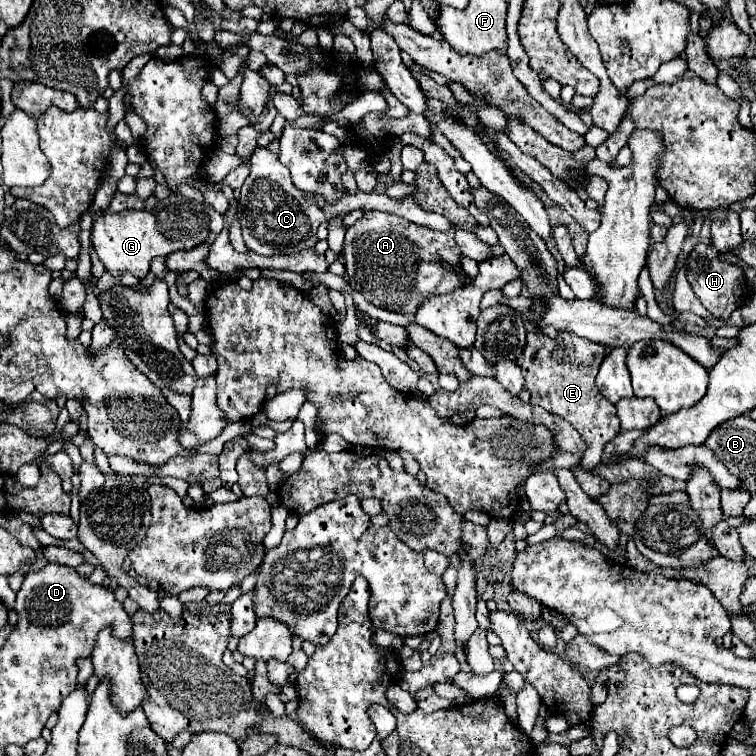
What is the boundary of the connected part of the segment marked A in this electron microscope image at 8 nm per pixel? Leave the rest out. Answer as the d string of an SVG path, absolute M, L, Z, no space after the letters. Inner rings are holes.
M366 213L358 219L346 231L342 257L348 283L354 291L360 291L372 305L402 315L414 315L418 305L430 295L448 293L464 285L460 277L444 273L444 267L440 265L440 261L460 265L462 253L456 249L452 233L422 229L420 225L412 225L410 221L388 213Z

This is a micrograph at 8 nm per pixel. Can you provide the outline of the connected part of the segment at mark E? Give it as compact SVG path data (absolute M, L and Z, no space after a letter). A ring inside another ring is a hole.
M540 329L528 331L528 341L524 347L524 359L520 363L526 389L530 391L530 405L544 407L548 413L558 415L572 423L582 437L588 441L588 453L584 455L580 467L594 469L600 463L604 445L616 437L620 431L620 421L616 417L616 407L604 399L596 389L594 379L598 367L606 355L606 347L568 331L558 331L556 339L546 337Z

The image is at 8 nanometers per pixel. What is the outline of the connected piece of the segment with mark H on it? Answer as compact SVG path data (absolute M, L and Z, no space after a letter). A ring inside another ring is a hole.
M696 243L690 257L686 259L686 277L688 277L688 283L692 285L698 301L712 313L712 317L728 319L732 315L732 311L736 311L740 307L740 297L738 297L736 289L742 285L744 271L740 265L722 261L720 251L716 247Z

